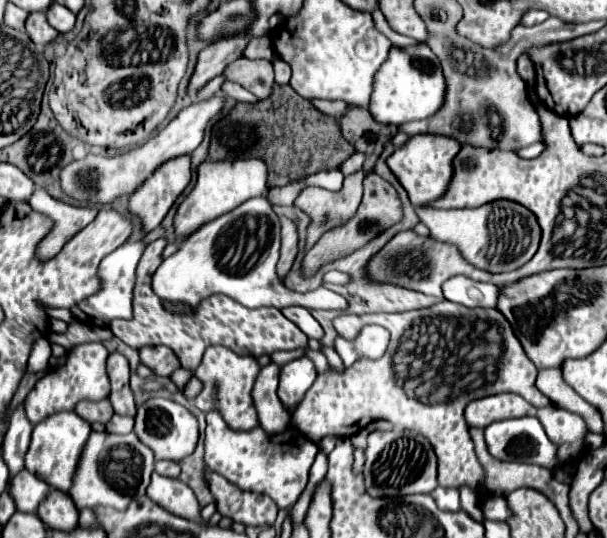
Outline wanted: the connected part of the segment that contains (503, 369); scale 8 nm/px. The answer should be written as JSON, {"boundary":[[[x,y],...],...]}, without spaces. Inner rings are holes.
{"boundary":[[[441,301],[419,311],[391,315],[343,313],[333,320],[335,331],[347,341],[353,341],[365,325],[385,327],[391,333],[391,345],[379,359],[361,357],[343,373],[331,369],[327,375],[317,377],[313,387],[305,393],[305,399],[299,403],[297,413],[291,417],[291,423],[313,443],[325,435],[351,437],[375,419],[387,419],[393,425],[417,431],[429,439],[439,459],[441,487],[459,487],[461,483],[469,483],[481,493],[481,497],[485,495],[483,469],[475,457],[469,427],[485,429],[493,421],[531,415],[541,421],[547,437],[557,445],[557,459],[581,459],[587,453],[585,435],[589,429],[583,417],[549,405],[549,399],[537,391],[537,369],[525,355],[515,333],[511,333],[511,323],[497,309],[469,309],[459,303]],[[411,381],[415,381],[413,393],[407,393],[405,389]]]}

